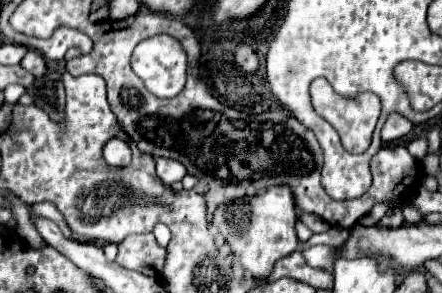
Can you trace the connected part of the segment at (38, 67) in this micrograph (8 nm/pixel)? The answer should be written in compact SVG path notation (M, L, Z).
M29 50L29 52L25 54L25 58L21 60L21 66L23 66L25 70L29 70L33 76L43 76L45 70L47 70L45 58L43 58L37 50Z

